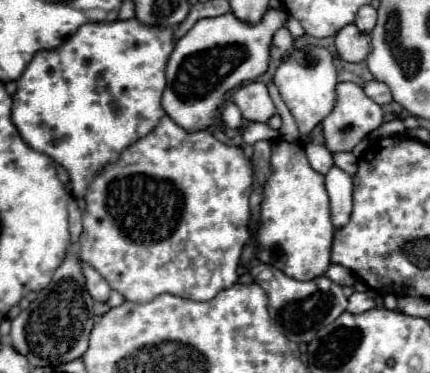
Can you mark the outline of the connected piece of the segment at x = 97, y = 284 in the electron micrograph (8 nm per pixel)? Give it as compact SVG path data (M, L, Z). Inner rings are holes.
M82 264L82 268L84 268L84 276L86 276L86 288L88 288L88 292L90 292L90 296L94 298L94 300L98 300L98 302L106 302L108 298L110 298L110 286L106 284L106 280L94 270L94 268L90 268L88 264Z

